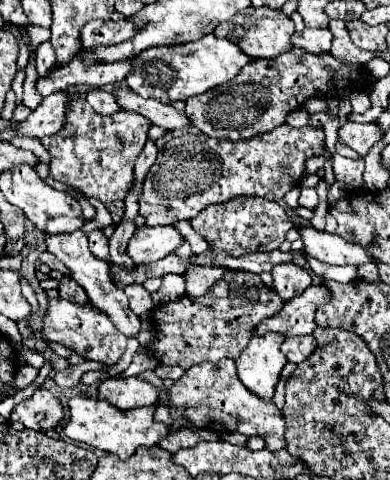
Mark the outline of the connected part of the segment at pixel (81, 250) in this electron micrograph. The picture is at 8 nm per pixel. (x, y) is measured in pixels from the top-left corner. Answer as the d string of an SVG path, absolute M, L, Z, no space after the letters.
M82 230L72 232L72 234L48 236L46 238L46 250L52 252L70 270L70 276L86 290L90 302L94 306L98 306L98 310L102 310L104 314L110 314L110 320L114 322L114 326L118 326L118 332L122 332L126 338L138 338L140 328L142 328L140 318L128 308L128 298L126 298L124 290L118 290L118 286L114 286L114 278L110 278L110 264L106 260L96 258L90 252L88 238Z

